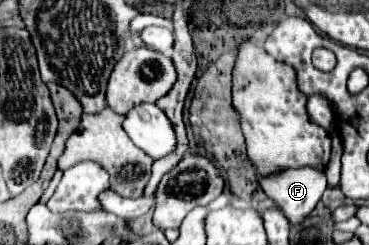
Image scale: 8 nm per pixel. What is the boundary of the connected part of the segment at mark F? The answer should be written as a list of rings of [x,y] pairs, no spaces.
[[[314,168],[284,170],[270,178],[260,176],[262,190],[284,210],[292,226],[302,224],[306,216],[316,208],[326,190],[326,176]]]

